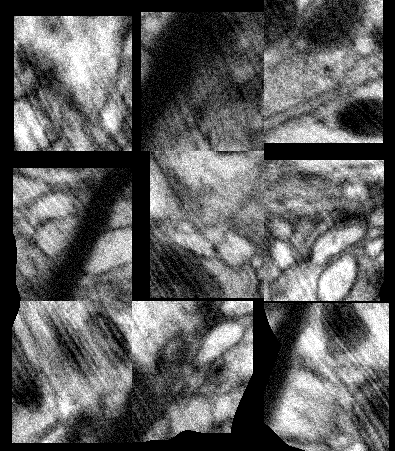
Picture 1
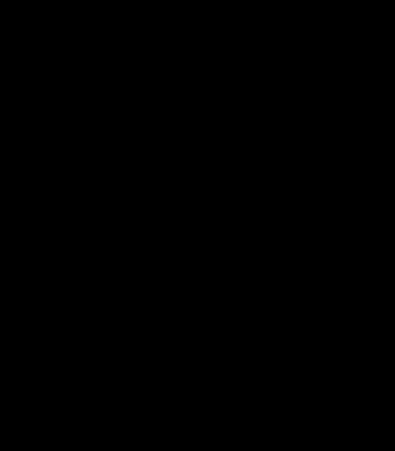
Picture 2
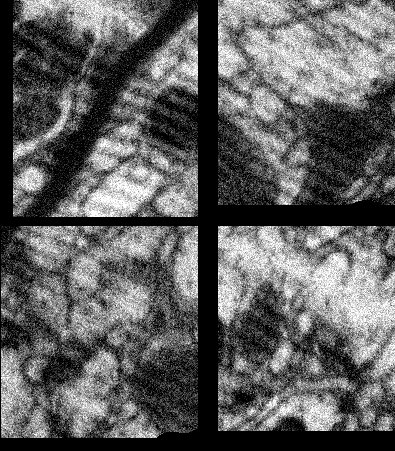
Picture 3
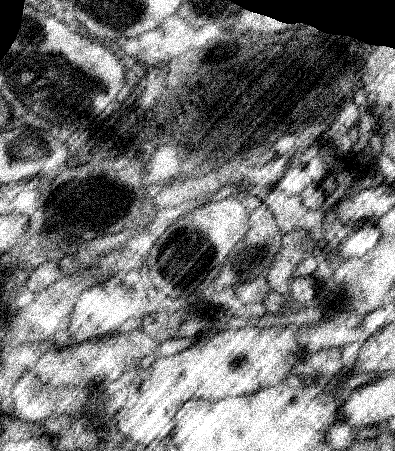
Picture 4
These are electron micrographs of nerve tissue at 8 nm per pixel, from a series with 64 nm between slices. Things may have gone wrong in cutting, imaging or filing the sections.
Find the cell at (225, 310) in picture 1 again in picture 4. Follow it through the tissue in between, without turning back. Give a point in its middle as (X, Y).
(387, 398)

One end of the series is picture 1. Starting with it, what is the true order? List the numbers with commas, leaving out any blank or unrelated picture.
1, 3, 4

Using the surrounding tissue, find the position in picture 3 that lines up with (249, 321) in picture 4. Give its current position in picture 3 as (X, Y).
(285, 391)

